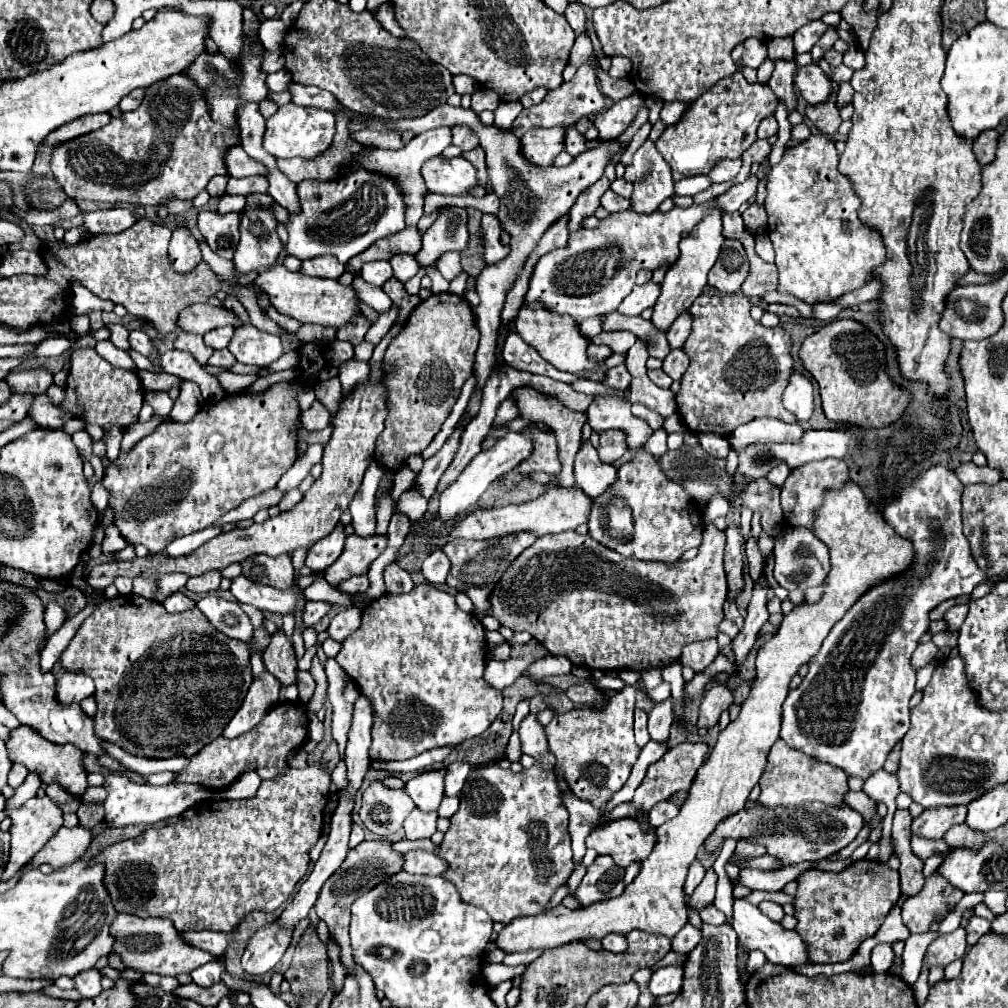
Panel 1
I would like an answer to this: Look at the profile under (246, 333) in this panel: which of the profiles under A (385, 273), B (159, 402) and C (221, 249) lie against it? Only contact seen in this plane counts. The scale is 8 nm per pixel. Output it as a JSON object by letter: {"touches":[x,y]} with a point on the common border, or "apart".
{"A":"apart","B":"apart","C":"apart"}

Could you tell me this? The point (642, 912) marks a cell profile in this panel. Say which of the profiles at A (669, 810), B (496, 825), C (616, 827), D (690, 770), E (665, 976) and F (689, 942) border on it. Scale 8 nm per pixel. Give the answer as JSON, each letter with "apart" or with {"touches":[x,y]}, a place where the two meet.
{"A":{"touches":[670,819]},"B":{"touches":[526,914]},"C":{"touches":[653,846]},"D":{"touches":[698,770]},"E":"apart","F":{"touches":[679,931]}}

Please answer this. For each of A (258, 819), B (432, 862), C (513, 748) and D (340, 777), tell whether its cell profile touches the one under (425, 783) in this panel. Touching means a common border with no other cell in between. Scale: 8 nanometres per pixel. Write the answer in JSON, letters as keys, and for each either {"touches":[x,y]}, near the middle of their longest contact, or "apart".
{"A":"apart","B":"apart","C":"apart","D":"apart"}

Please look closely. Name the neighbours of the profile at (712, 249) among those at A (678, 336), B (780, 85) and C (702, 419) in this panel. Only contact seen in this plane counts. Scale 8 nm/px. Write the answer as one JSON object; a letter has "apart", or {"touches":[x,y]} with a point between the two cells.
{"A":{"touches":[676,318]},"B":"apart","C":{"touches":[694,300]}}

